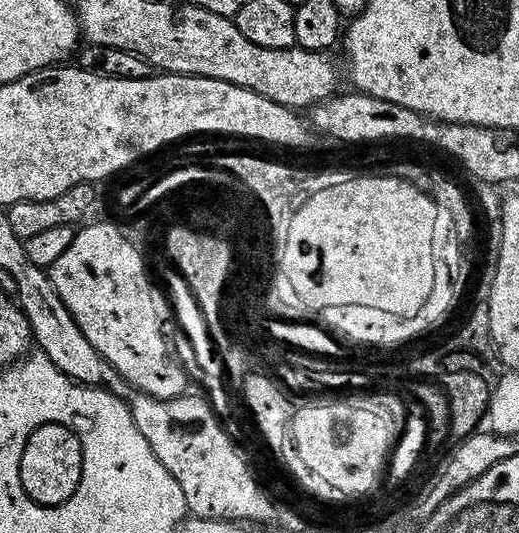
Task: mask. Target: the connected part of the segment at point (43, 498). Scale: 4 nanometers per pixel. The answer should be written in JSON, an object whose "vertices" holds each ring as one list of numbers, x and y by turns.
{"vertices":[[42,425,40,429,35,429,28,436,23,446,19,474,21,475,23,489,27,492,31,501,36,501,38,505,48,507,64,505,77,491,83,474,83,448,79,440,75,438,75,432,60,425]]}

